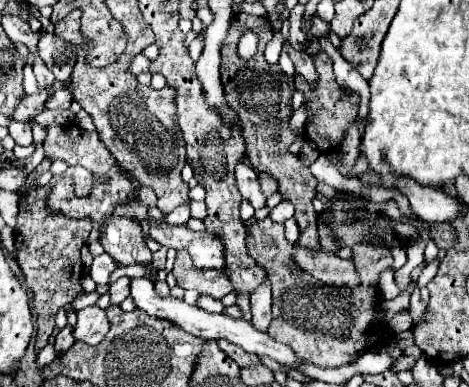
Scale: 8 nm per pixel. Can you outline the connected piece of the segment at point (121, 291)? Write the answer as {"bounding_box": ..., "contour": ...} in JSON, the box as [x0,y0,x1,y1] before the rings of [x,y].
{"bounding_box":[110,276,130,304],"contour":[[[122,276],[116,284],[112,284],[110,286],[110,298],[112,298],[112,304],[120,304],[124,298],[128,298],[130,296],[130,278],[126,278],[126,276]]]}

